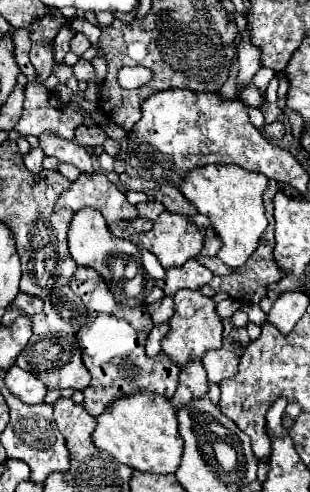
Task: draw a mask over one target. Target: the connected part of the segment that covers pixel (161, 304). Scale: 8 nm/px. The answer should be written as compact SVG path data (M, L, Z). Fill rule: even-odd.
M164 295L164 299L162 299L162 301L150 303L150 305L148 305L148 311L150 311L150 317L152 317L154 325L158 325L158 323L164 323L164 321L168 321L168 319L172 317L172 313L174 313L172 297Z

